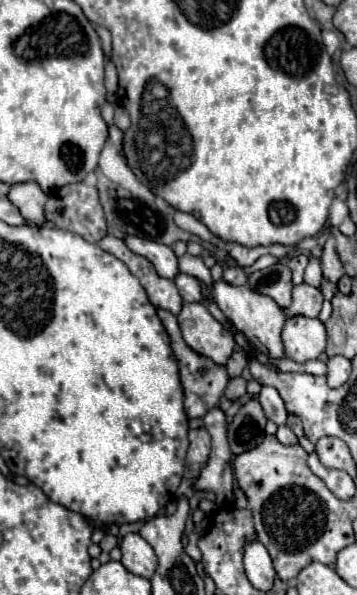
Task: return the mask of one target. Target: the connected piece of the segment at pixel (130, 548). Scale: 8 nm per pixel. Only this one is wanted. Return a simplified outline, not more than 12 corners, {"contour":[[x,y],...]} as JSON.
{"contour":[[127,533],[119,547],[127,571],[155,575],[157,555],[139,533]]}

